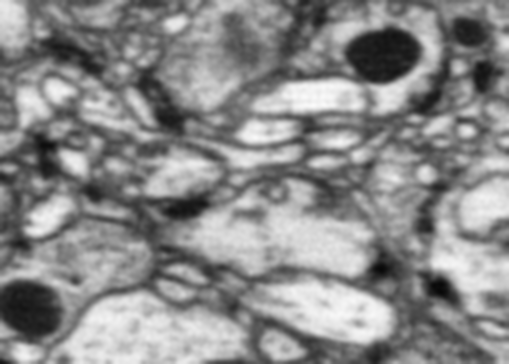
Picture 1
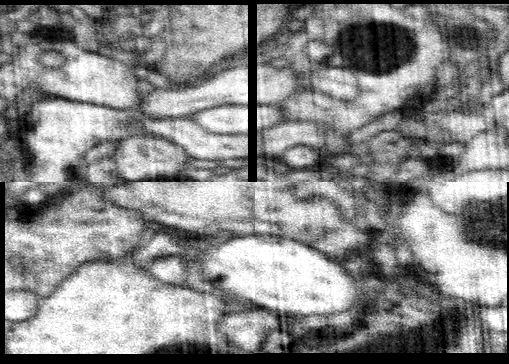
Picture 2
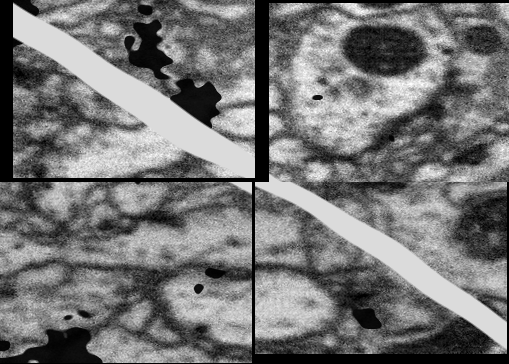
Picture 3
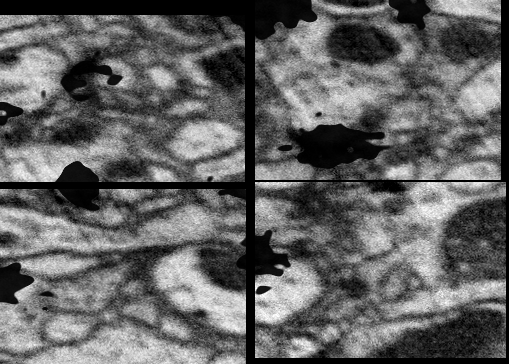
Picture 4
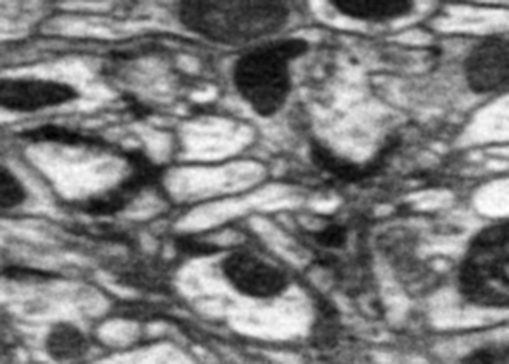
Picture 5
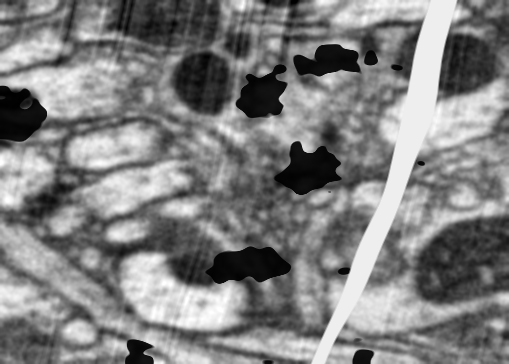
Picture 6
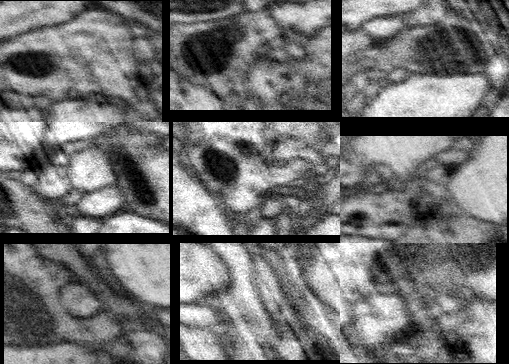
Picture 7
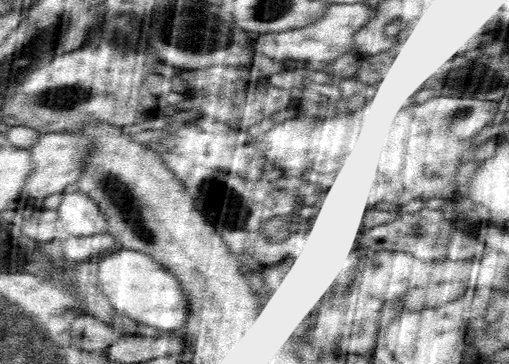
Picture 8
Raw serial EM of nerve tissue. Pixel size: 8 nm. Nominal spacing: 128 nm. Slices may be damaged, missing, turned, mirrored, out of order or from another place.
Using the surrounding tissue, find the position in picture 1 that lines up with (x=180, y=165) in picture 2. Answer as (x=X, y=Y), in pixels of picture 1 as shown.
(x=196, y=183)

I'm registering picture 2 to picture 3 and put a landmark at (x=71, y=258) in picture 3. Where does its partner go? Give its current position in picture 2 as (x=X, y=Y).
(x=78, y=203)

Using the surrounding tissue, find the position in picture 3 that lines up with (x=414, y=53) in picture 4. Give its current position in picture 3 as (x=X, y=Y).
(x=432, y=57)

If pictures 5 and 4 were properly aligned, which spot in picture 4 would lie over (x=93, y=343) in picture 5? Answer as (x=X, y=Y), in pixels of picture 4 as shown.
(x=58, y=332)

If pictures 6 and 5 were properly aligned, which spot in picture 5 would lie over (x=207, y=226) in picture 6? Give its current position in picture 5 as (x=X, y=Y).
(x=257, y=226)

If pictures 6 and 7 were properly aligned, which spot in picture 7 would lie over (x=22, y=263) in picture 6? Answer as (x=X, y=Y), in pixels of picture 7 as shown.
(x=15, y=216)

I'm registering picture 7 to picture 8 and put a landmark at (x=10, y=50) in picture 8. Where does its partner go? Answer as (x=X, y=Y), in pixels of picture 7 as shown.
(x=8, y=11)

